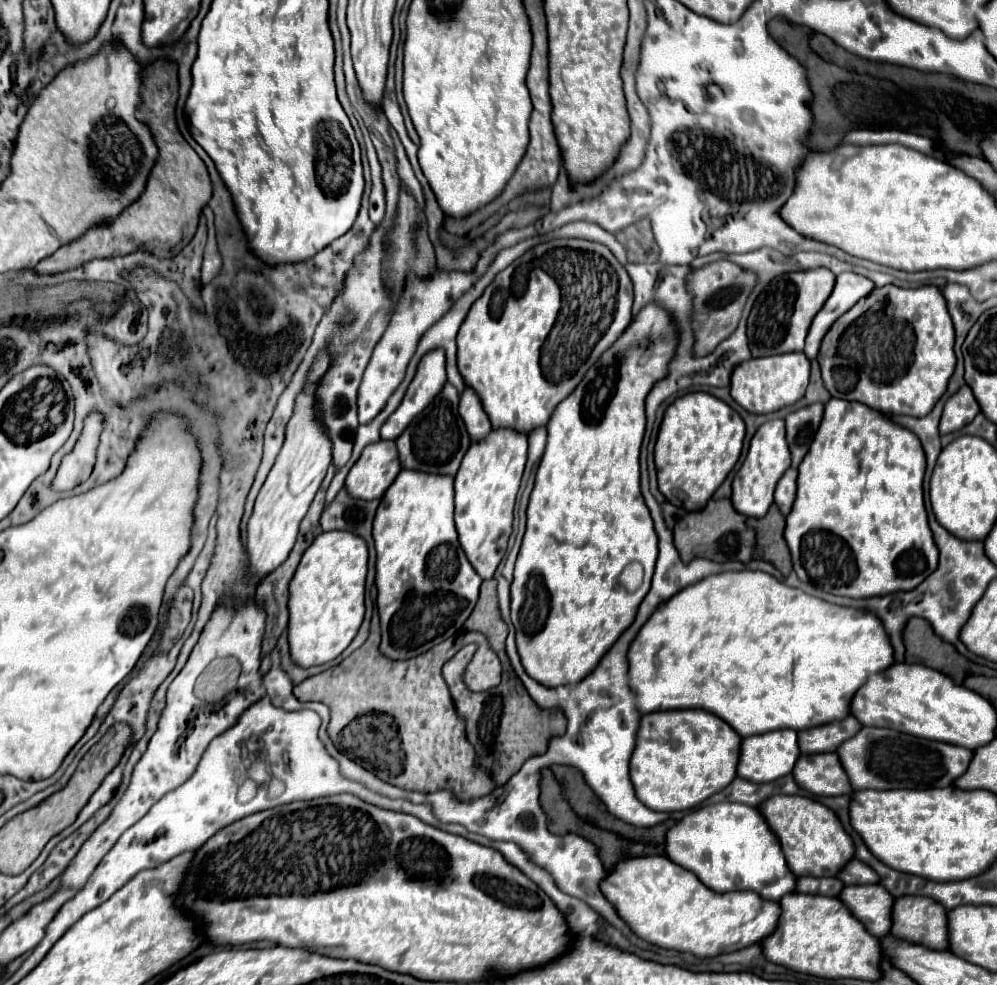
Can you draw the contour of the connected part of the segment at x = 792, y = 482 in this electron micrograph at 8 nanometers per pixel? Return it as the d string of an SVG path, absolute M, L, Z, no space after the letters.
M788 468L785 475L781 477L781 483L777 483L777 491L775 491L775 503L779 507L779 511L783 515L787 515L793 507L797 490L797 469Z

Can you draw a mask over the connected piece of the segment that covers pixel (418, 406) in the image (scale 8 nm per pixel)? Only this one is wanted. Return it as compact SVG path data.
M435 349L435 351L427 353L421 359L421 363L417 367L417 373L415 373L415 377L413 377L401 405L383 423L381 439L395 441L397 435L401 435L401 431L405 431L405 427L429 403L433 403L433 399L437 397L437 391L441 391L441 387L445 387L445 383L447 383L447 377L445 377L445 353L443 353L443 349Z

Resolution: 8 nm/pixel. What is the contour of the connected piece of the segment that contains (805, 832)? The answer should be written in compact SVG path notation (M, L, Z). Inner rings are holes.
M773 795L759 807L759 811L765 815L773 833L781 837L787 865L797 877L837 877L847 861L855 859L855 843L851 835L843 829L839 817L823 803L801 795Z

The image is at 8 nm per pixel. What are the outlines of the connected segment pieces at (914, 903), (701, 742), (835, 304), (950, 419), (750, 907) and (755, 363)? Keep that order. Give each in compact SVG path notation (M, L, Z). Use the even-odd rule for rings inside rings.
M907 895L895 899L891 933L915 945L935 951L949 949L947 909L929 897Z
M703 709L657 711L641 717L637 731L637 747L631 757L631 781L643 805L653 811L687 811L703 803L707 797L723 791L735 777L741 757L741 737L729 723Z
M857 273L837 275L833 295L829 295L829 299L825 301L825 307L821 307L821 311L817 313L817 319L813 319L813 327L809 327L809 335L805 339L805 349L803 349L803 353L809 359L815 359L821 339L829 329L829 325L835 319L839 319L839 315L849 311L849 307L853 307L857 299L865 297L873 287L875 285L863 275L857 275Z
M963 385L955 395L947 399L939 423L939 433L945 435L959 431L963 425L973 421L977 413L979 413L979 403L975 401L973 391L967 385Z
M667 857L621 861L601 883L601 891L639 937L665 949L689 951L695 957L715 957L763 943L777 929L781 915L779 903L763 901L753 891L711 891L695 873Z
M803 353L757 357L739 363L731 375L731 397L749 413L773 413L797 403L809 383L809 359Z

